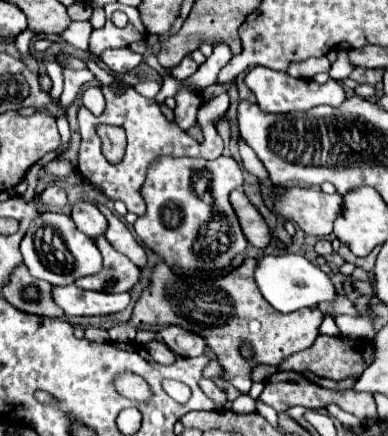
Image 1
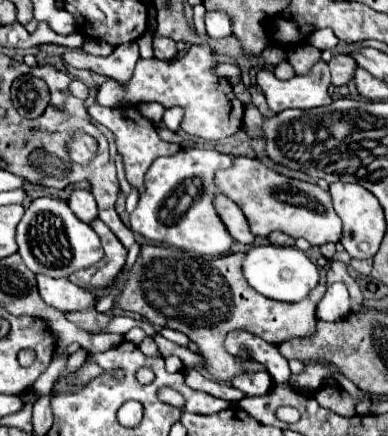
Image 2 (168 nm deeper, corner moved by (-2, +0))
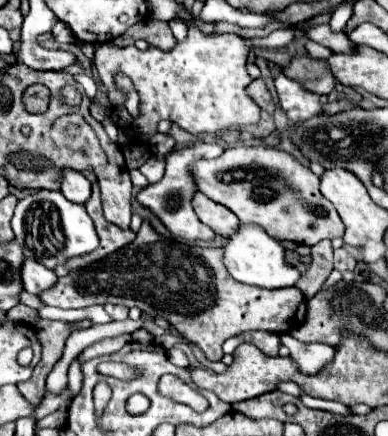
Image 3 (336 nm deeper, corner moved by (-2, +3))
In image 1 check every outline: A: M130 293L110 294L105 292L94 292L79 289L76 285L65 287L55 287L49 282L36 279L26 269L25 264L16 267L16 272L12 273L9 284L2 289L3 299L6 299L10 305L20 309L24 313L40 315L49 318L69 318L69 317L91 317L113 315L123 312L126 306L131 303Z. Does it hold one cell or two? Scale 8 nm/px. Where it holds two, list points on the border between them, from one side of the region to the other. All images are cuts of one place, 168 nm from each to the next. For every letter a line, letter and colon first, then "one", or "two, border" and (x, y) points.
A: two, border (54, 286), (51, 291), (52, 299), (64, 312), (65, 316)

